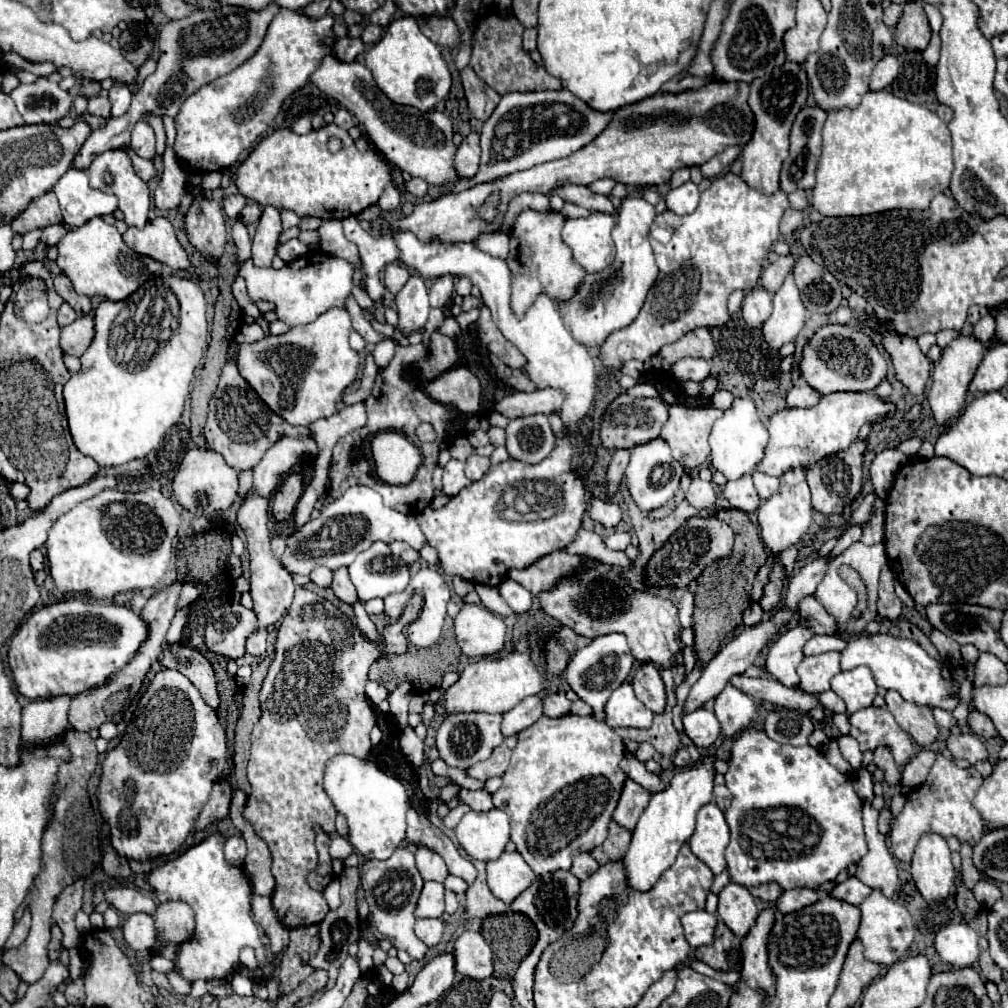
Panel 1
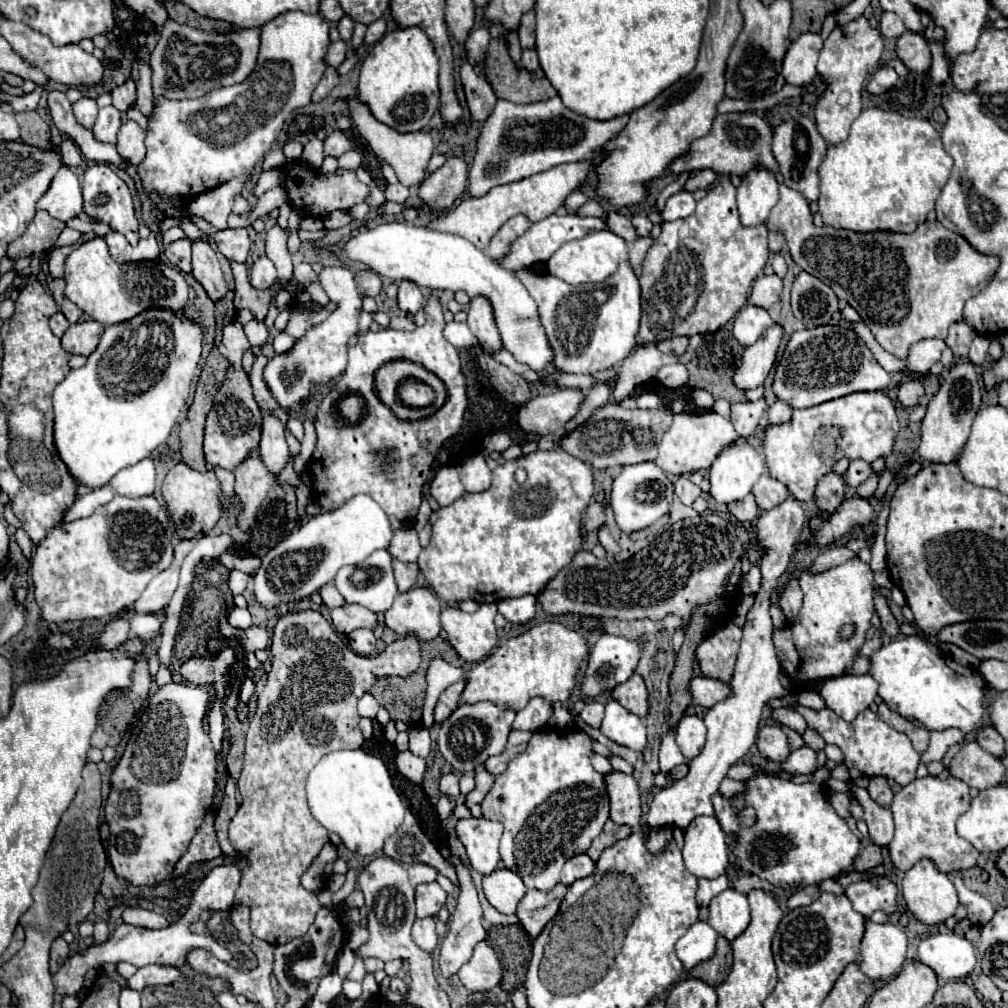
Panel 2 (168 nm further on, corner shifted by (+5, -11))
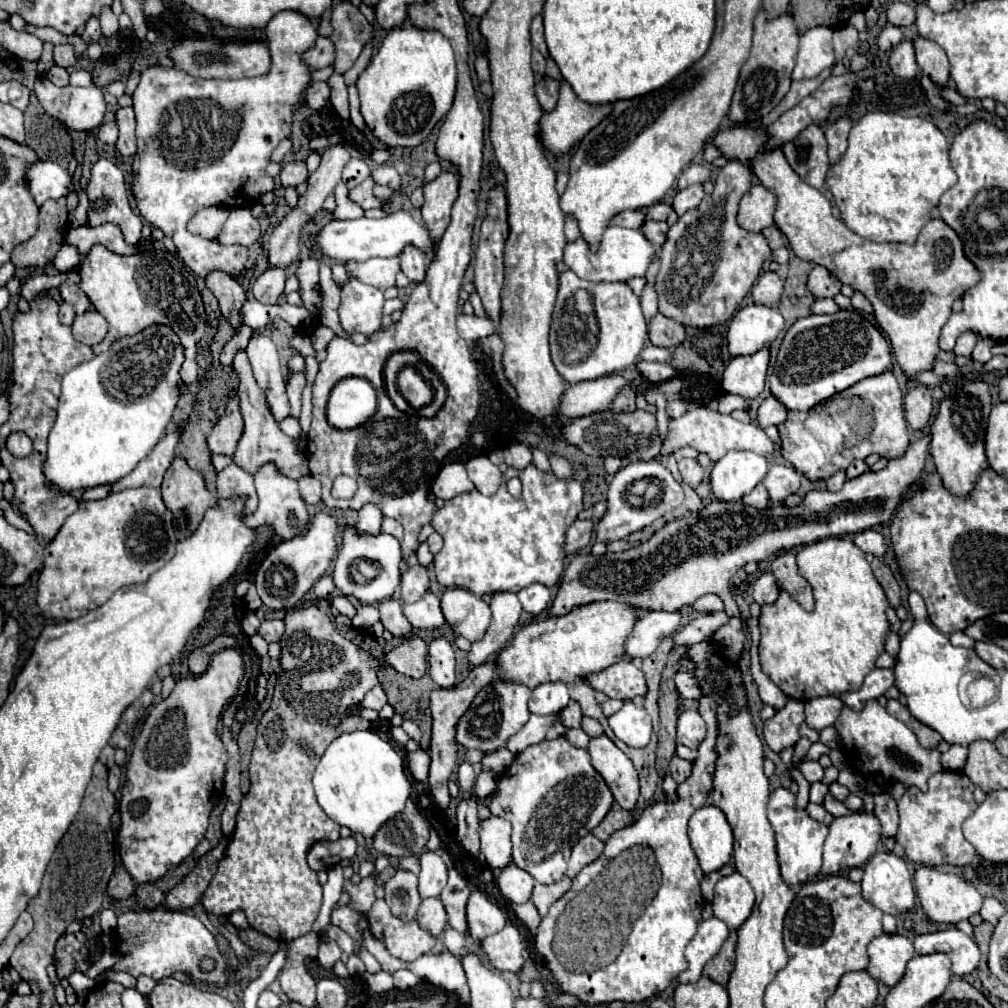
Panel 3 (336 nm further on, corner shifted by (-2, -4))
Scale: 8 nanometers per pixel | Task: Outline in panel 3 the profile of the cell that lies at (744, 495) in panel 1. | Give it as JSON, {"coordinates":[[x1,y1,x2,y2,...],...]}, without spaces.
{"coordinates":[[757,484,749,494,745,494,743,504,745,506,753,506,753,508,765,508,769,504,769,494,767,494,765,486]]}

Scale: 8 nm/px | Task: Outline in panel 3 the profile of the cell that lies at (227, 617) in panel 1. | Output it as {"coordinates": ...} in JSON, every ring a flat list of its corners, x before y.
{"coordinates":[[265,620,259,628,257,634,261,634,261,638,265,642,279,642,281,634,283,634,285,626,283,626,283,620]]}

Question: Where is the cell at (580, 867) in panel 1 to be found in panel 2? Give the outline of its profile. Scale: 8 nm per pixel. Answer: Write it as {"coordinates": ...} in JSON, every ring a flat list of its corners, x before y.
{"coordinates":[[580,853,580,855,574,855,572,859,568,859,564,863,564,869,562,869,562,883,564,885,572,885,576,879,582,879,582,877,588,877,594,873,594,861,586,855,586,853]]}

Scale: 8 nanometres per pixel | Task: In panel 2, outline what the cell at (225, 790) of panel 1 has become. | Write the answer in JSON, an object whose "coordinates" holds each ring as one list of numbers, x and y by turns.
{"coordinates":[[208,813,204,817,204,823,200,825,198,833,194,835,188,851,182,855,182,859,176,863,174,869,174,877,182,877,184,873,188,873,192,863,200,863,200,861,212,861,218,855,222,855,216,833,214,833,214,813]]}

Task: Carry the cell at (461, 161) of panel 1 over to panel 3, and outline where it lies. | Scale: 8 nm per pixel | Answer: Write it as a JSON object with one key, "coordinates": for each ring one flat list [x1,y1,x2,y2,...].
{"coordinates":[[441,172,435,180,423,186,425,204,421,208,425,226,437,242,451,222,451,208,459,194,459,176,455,172]]}

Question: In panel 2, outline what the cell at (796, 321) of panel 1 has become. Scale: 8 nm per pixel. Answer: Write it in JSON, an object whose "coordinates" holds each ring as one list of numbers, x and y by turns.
{"coordinates":[[770,327,754,345,746,347,742,353,742,363,734,369,732,383,738,389,756,389,766,379,768,371,776,361,776,351,782,339,782,327]]}

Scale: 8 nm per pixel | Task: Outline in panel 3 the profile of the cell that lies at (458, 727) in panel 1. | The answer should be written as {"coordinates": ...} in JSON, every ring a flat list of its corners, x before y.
{"coordinates":[[499,680,491,682,475,696,469,710,461,716,461,722,457,722,457,744,463,746,465,750,481,750,481,752,499,750,529,720,531,716,531,712,527,710,529,696,531,690,523,684,511,684,511,682,503,684]]}

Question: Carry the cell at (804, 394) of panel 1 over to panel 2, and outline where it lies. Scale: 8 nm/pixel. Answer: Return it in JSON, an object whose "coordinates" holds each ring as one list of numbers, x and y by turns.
{"coordinates":[[776,401,772,407,768,407,768,425,782,425,790,421,792,409,784,401]]}

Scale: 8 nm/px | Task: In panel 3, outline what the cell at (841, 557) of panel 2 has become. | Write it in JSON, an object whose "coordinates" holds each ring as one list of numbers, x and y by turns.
{"coordinates":[[863,530,863,532,855,534,853,544,857,548,861,548,863,552,873,552,875,556,883,556,887,552,885,538,879,532,875,532,875,530]]}

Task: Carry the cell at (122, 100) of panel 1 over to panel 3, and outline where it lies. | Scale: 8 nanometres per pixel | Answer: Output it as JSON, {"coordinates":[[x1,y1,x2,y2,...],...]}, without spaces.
{"coordinates":[[113,120,103,122,101,128,97,130,97,138,99,138,103,144,109,144,109,146,113,146,113,144,117,142,117,134,119,134,119,130,117,130,117,124,115,124]]}

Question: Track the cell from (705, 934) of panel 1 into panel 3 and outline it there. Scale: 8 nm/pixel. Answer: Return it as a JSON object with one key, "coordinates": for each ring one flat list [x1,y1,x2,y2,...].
{"coordinates":[[713,916,709,920,703,920,699,924,697,934,685,948,685,960,689,962,689,968,679,974,679,982,697,982,701,978,703,966,717,954,727,934,729,934,727,924,721,922,719,918]]}

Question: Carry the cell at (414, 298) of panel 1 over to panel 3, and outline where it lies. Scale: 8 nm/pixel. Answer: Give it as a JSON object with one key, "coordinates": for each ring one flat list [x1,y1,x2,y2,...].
{"coordinates":[[407,246,401,254,401,272,413,282,423,282,425,274,427,274,427,262,425,262,425,254,419,252,415,246]]}

